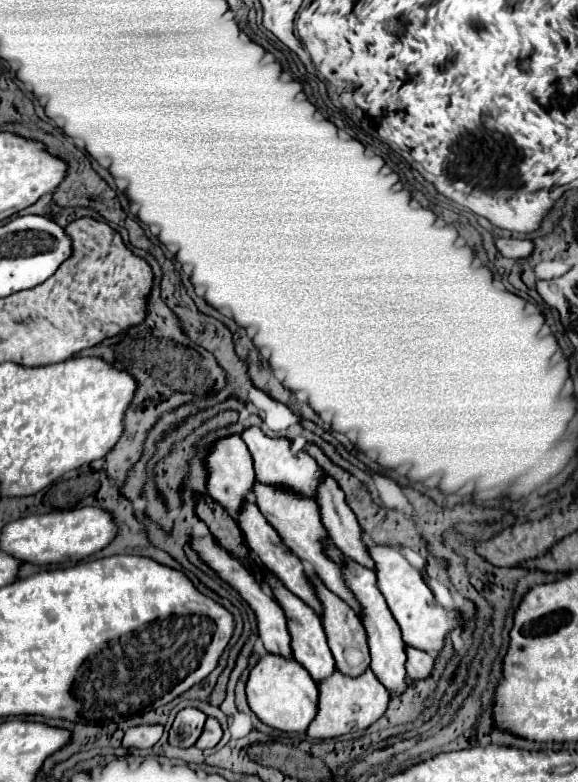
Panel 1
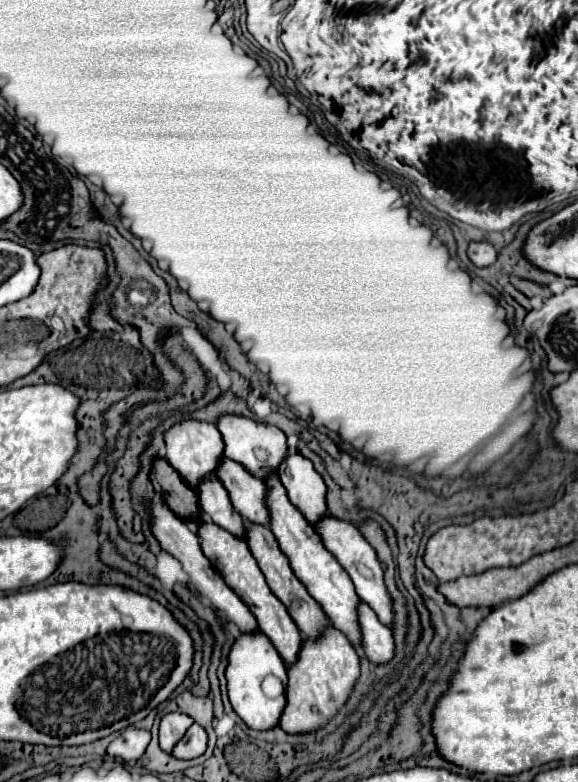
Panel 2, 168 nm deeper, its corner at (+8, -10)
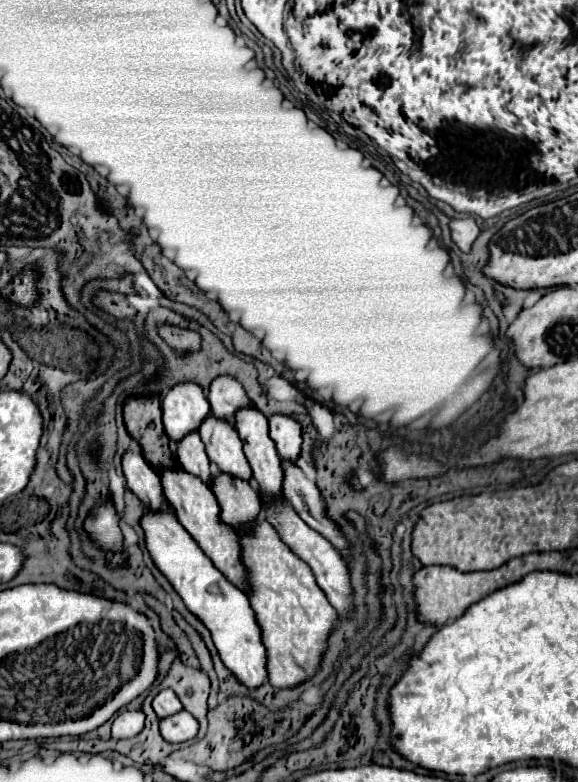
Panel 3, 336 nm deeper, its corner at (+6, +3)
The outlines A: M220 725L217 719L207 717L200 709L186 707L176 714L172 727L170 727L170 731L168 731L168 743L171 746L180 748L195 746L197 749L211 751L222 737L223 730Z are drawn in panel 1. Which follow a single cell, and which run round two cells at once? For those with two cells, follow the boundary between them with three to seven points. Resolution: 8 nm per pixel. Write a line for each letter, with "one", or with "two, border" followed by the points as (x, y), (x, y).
A: two, border (207, 717), (201, 732), (193, 743), (194, 745)

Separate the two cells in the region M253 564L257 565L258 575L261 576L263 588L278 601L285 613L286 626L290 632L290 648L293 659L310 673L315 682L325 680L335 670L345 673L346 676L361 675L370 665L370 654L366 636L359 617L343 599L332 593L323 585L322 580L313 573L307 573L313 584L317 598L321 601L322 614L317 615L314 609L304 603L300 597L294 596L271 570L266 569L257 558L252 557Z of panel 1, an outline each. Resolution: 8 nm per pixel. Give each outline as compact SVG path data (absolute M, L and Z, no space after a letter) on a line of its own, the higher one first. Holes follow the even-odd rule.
M252 557L253 564L257 565L258 575L261 576L263 588L269 591L271 596L278 601L282 611L285 613L286 626L290 632L290 648L292 649L293 659L298 661L302 665L303 669L306 669L310 673L310 677L315 682L325 680L326 677L336 669L336 663L334 657L330 652L330 646L328 646L326 639L326 632L322 627L321 616L314 612L314 609L309 607L307 603L304 603L300 597L294 596L281 581L278 576L275 576L271 570L266 569L257 558Z
M307 573L307 576L313 584L318 600L321 601L322 627L326 632L327 643L334 657L336 669L345 673L346 676L355 677L361 675L365 669L369 668L370 654L367 643L369 637L366 636L359 617L354 612L354 609L350 608L350 605L347 605L343 599L332 593L330 589L327 589L326 585L323 585L322 580L315 574Z

